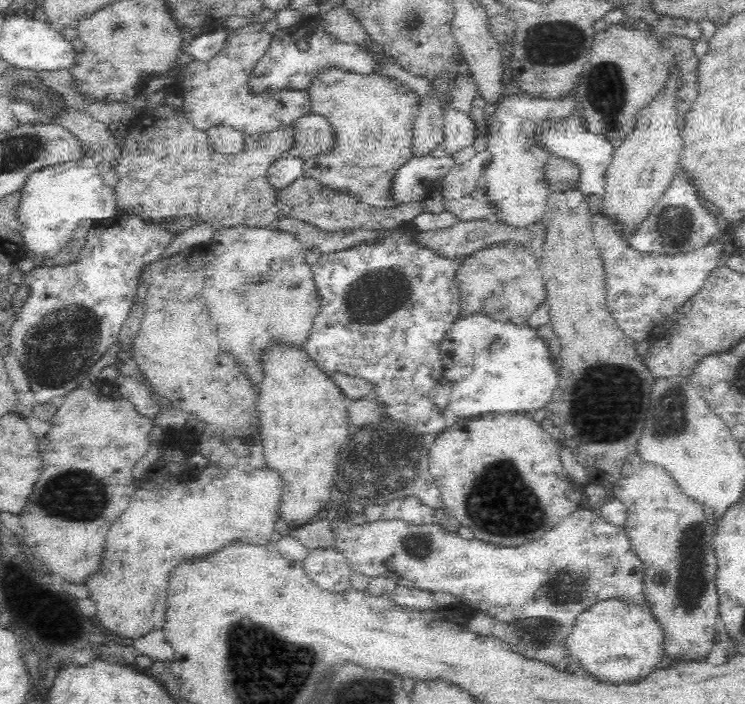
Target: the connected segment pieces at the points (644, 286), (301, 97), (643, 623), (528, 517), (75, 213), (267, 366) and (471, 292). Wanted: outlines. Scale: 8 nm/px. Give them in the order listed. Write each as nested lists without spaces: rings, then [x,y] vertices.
[[[599,212],[593,216],[593,232],[602,259],[609,314],[623,333],[636,342],[657,335],[665,318],[700,291],[708,273],[717,267],[723,251],[728,250],[718,234],[706,248],[694,252],[676,256],[649,255],[630,247],[628,240],[620,236],[616,227]]]
[[[246,24],[242,28],[229,30],[225,34],[222,48],[207,61],[191,62],[183,71],[180,78],[184,89],[184,116],[201,131],[207,131],[215,126],[230,126],[248,135],[259,135],[278,130],[292,124],[293,120],[310,114],[310,99],[306,90],[302,89],[266,89],[252,91],[250,76],[260,57],[264,56],[270,44],[272,34],[264,29],[264,24]]]
[[[616,598],[602,600],[576,618],[569,634],[571,658],[578,659],[582,669],[600,680],[631,683],[648,676],[660,662],[660,648],[664,640],[661,628],[650,616],[648,608],[634,602]]]
[[[526,411],[487,413],[446,425],[430,446],[429,473],[436,481],[449,516],[454,516],[460,526],[470,528],[478,540],[496,546],[517,547],[533,541],[572,512],[588,509],[585,486],[574,482],[565,471],[553,431],[542,428]]]
[[[85,154],[80,163],[67,163],[32,172],[27,184],[19,191],[18,218],[21,243],[31,254],[52,258],[65,250],[72,232],[84,220],[103,222],[117,216],[115,189],[105,186],[96,160]]]
[[[274,347],[264,355],[264,380],[256,389],[266,468],[278,472],[282,480],[280,520],[290,529],[312,524],[318,520],[318,512],[327,507],[338,454],[351,437],[347,401],[302,348]]]
[[[504,241],[461,259],[462,263],[455,278],[460,290],[459,316],[484,312],[494,319],[517,325],[526,324],[538,307],[547,300],[539,262],[528,252],[532,251],[525,250],[516,242]]]

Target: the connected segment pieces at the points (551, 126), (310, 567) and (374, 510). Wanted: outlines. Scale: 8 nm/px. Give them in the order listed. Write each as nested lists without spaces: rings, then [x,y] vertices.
[[[564,117],[563,119],[548,119],[541,125],[536,125],[531,132],[531,136],[537,140],[537,146],[542,151],[550,153],[553,157],[565,159],[572,162],[578,171],[579,190],[585,195],[588,203],[592,205],[592,209],[599,210],[599,204],[604,196],[605,176],[612,162],[614,147],[608,142],[607,137],[591,133],[585,128],[579,128],[576,117]]]
[[[314,549],[302,562],[308,578],[322,590],[344,594],[351,586],[351,570],[337,549]]]
[[[413,496],[392,499],[384,504],[370,504],[363,513],[366,515],[366,522],[368,523],[378,520],[403,520],[412,525],[430,524],[434,522],[435,516],[431,508]]]

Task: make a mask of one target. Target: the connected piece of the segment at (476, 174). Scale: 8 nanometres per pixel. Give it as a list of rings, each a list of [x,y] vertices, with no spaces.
[[[486,149],[477,152],[468,162],[453,167],[452,171],[443,178],[442,196],[448,200],[460,200],[460,198],[470,197],[472,190],[482,180],[485,167],[490,159],[490,152]]]

